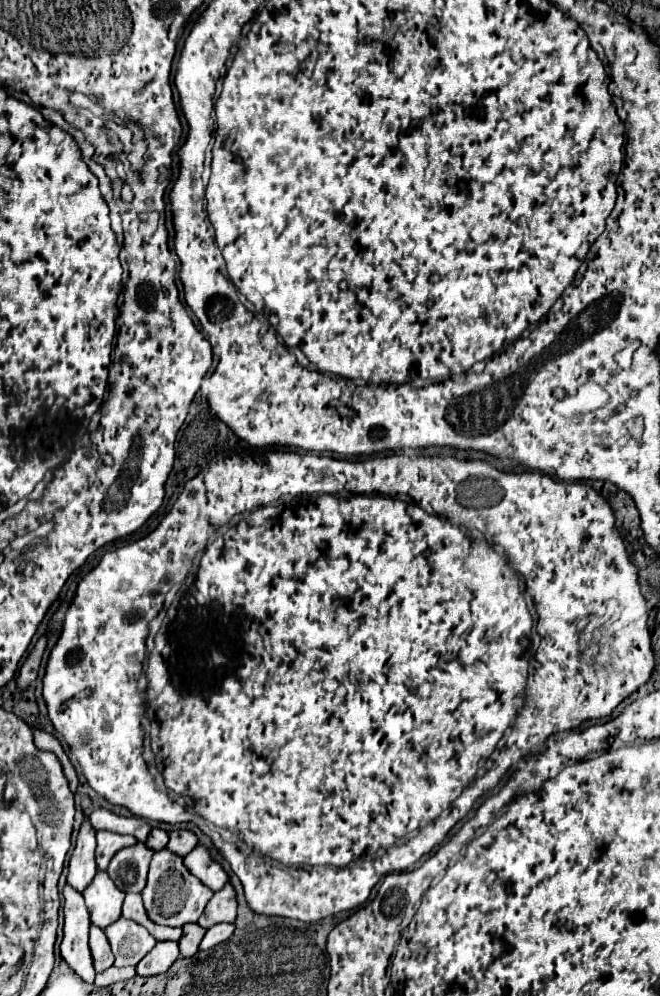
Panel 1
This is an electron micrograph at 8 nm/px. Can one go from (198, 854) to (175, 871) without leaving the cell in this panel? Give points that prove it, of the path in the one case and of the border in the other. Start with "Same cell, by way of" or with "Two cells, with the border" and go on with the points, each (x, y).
Two cells, with the border (184, 857), (183, 862), (187, 870), (190, 870), (191, 874), (194, 874), (195, 878), (199, 879), (199, 882), (208, 886), (214, 893)

